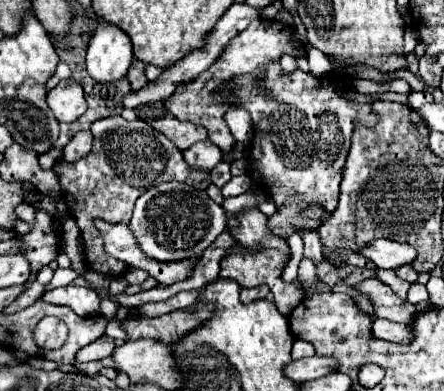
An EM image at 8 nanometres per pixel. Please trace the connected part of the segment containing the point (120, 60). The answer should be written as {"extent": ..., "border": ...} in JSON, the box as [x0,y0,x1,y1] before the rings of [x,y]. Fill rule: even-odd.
{"extent":[87,21,133,81],"border":[[[105,21],[95,29],[87,49],[87,73],[95,81],[119,81],[133,63],[133,47],[127,33]]]}

